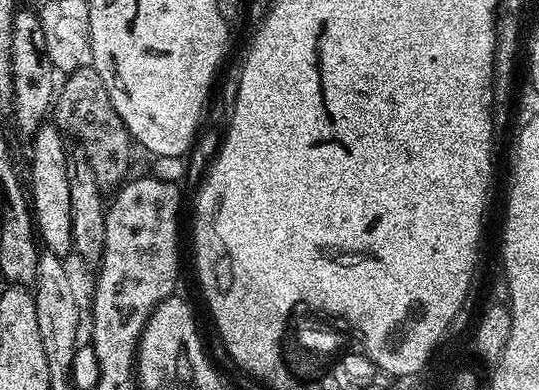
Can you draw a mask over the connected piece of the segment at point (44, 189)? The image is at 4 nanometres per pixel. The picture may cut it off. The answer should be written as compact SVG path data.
M41 124L35 129L34 134L30 135L31 190L29 186L29 201L33 209L37 236L45 247L46 253L67 256L67 253L70 255L73 250L71 245L73 240L73 224L71 223L71 209L69 208L69 164L67 163L69 146L66 146L63 141L65 141L63 131L54 124Z

